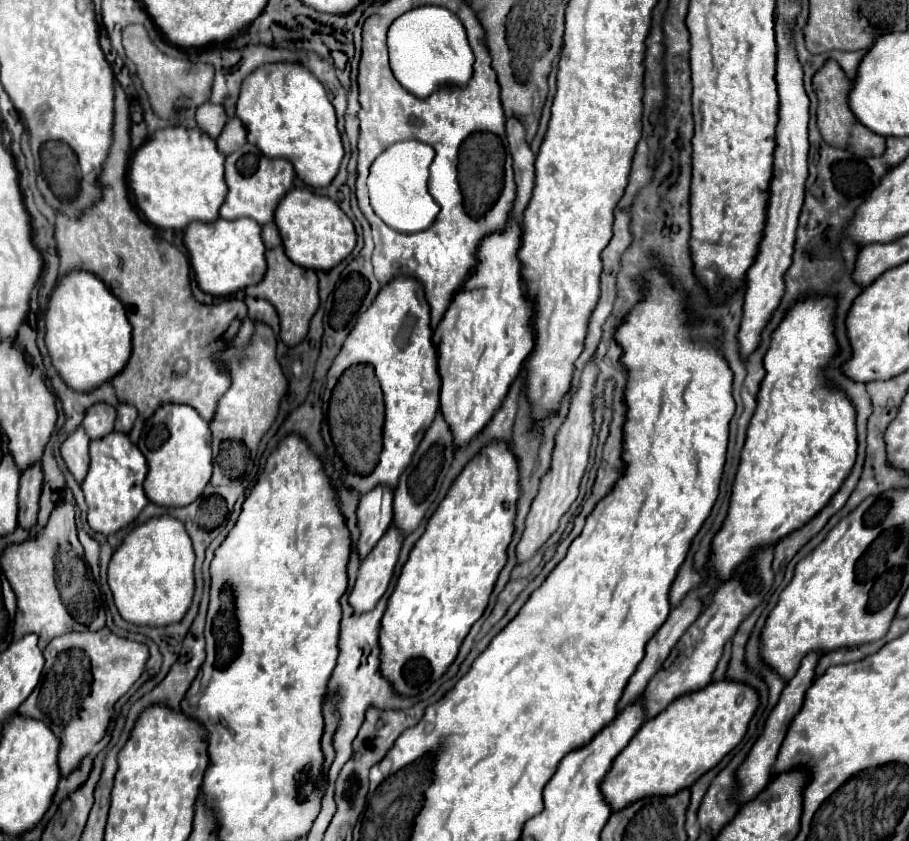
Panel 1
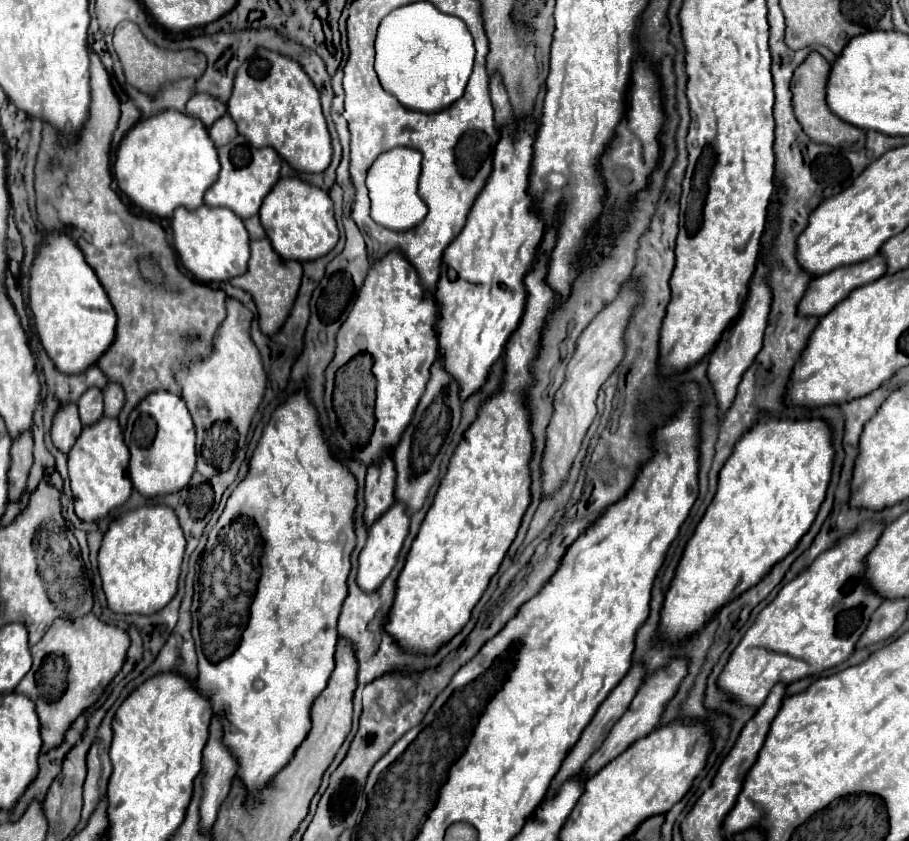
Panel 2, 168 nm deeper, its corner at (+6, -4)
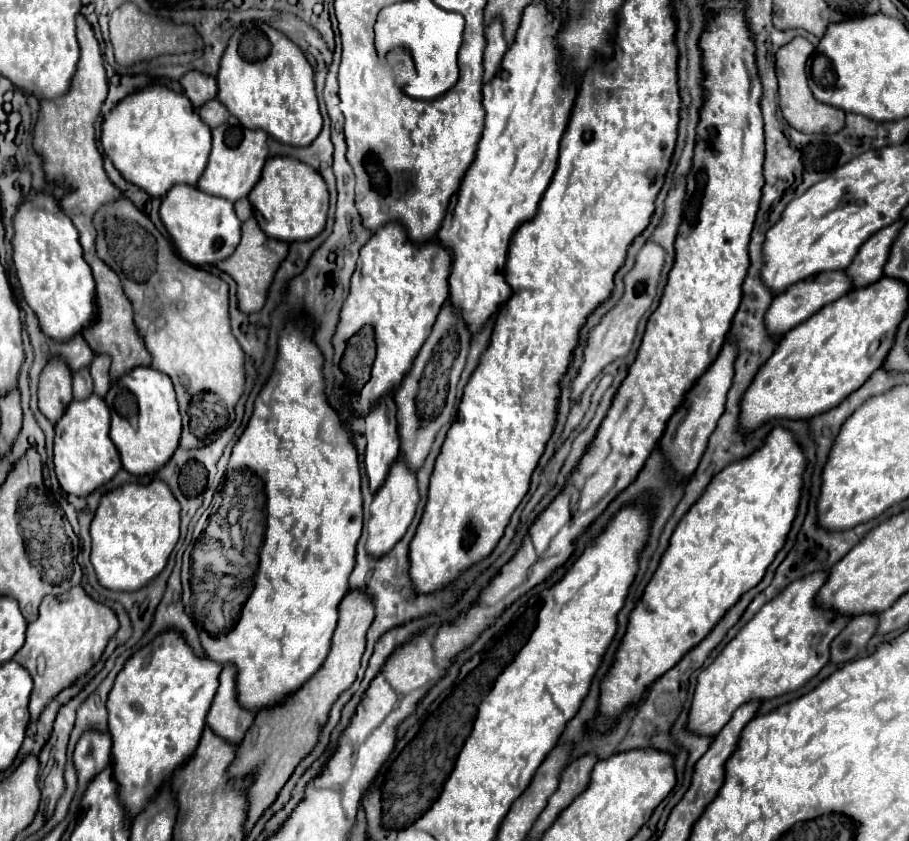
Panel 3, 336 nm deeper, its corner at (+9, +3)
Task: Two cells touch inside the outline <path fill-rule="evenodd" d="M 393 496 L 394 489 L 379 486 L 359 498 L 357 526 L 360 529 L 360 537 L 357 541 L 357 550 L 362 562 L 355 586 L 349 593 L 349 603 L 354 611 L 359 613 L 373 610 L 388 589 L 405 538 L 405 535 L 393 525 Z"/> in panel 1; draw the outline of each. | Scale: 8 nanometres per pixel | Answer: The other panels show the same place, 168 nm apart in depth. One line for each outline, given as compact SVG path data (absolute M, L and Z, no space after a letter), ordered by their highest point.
M379 486L359 498L357 526L360 529L360 537L357 550L362 561L388 531L390 524L393 524L393 496L394 489Z
M393 524L361 562L349 603L354 611L373 610L390 584L405 535Z

